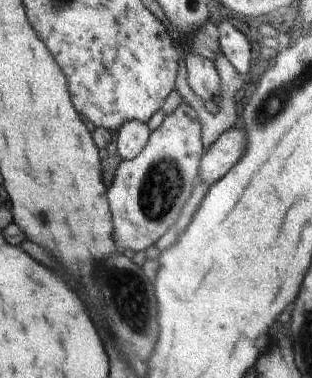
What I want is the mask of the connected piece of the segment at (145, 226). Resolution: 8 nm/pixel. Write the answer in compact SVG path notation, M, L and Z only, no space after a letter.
M185 103L172 113L165 116L165 120L157 130L150 132L148 142L143 151L133 160L123 160L115 172L113 184L109 188L109 206L113 206L113 238L117 240L117 246L121 246L121 252L132 255L145 251L173 227L180 216L183 206L191 197L192 189L197 182L200 159L206 150L202 144L200 113Z

